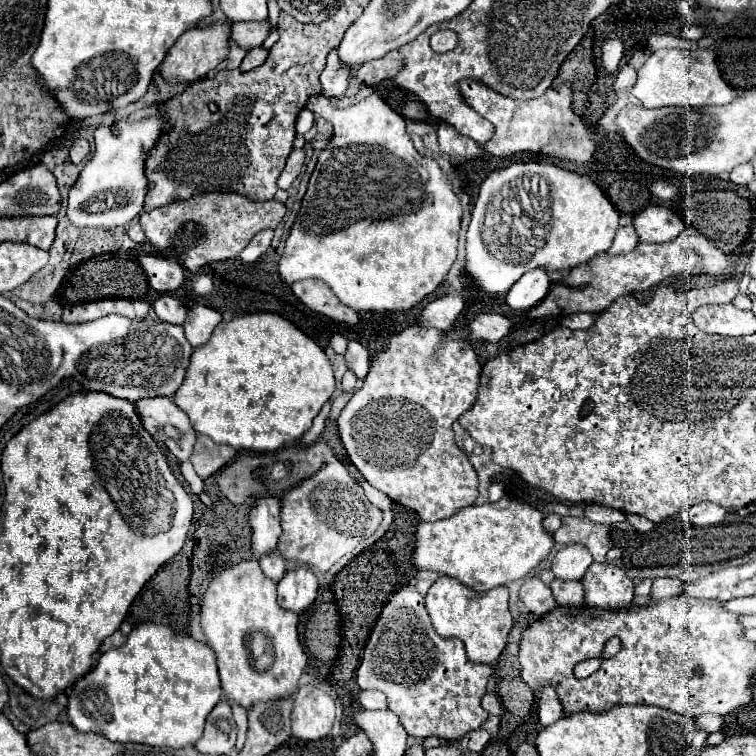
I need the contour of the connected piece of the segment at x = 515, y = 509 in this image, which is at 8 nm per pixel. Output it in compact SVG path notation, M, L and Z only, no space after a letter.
M504 496L502 500L494 504L468 506L464 510L458 510L458 514L446 520L418 524L416 526L416 550L414 550L412 562L420 570L436 570L440 574L460 580L472 590L486 592L490 588L504 586L508 582L530 576L532 570L548 556L548 552L554 548L554 536L544 528L542 520L544 520L544 514L540 510L510 496Z

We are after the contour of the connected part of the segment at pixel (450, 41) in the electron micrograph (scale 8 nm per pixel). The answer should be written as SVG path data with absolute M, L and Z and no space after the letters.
M438 30L436 34L432 34L430 38L430 46L434 52L446 54L450 50L454 50L458 44L458 34L454 30Z

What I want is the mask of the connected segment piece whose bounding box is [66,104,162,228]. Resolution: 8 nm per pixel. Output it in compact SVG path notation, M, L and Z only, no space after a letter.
M156 104L142 108L132 116L144 116L144 118L120 120L112 126L100 126L94 132L96 152L80 172L76 184L68 192L66 218L76 228L88 228L88 226L116 228L116 226L124 226L142 212L144 194L146 194L144 158L160 134L162 120L158 118Z

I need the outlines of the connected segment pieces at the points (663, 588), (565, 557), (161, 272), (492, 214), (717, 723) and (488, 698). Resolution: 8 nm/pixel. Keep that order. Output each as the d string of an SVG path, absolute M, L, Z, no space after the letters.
M656 578L654 580L654 594L644 600L656 600L656 598L668 598L684 592L686 582L680 578Z
M572 544L562 550L552 560L552 572L558 580L580 580L588 566L592 564L592 554L582 544Z
M168 252L166 254L146 254L140 258L140 264L148 277L150 286L158 292L177 290L184 282L184 270L180 260Z
M520 162L492 172L480 186L480 196L472 210L472 222L466 234L466 272L474 280L474 288L492 294L504 294L512 284L532 268L568 270L588 262L612 246L618 230L618 212L602 190L588 178L554 164Z
M704 714L704 716L698 716L696 718L696 724L700 726L700 730L712 734L712 732L720 732L722 730L724 718L722 716L716 716L716 714Z
M488 692L484 698L482 698L482 708L488 712L488 714L502 714L502 704L498 700L498 696L494 692Z

